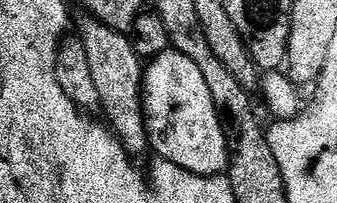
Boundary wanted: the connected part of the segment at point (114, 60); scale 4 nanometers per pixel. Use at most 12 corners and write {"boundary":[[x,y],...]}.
{"boundary":[[86,18],[79,39],[114,136],[150,151],[145,69],[126,33]]}

